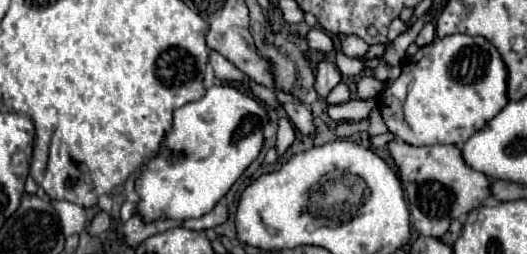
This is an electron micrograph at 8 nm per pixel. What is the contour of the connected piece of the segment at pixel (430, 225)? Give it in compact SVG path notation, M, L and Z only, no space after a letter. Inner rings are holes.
M394 140L388 144L388 148L400 168L400 178L408 194L412 226L424 236L442 236L450 228L452 220L478 208L478 204L484 204L492 196L492 180L486 174L470 168L462 160L462 150L454 144L412 146L402 140Z

